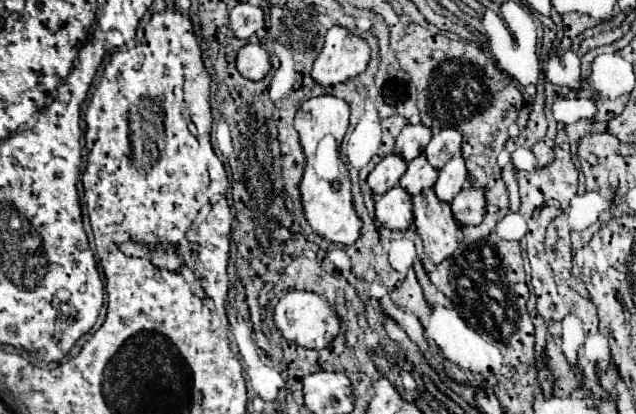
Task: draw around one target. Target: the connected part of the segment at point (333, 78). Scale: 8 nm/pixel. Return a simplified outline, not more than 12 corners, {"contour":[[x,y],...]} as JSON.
{"contour":[[331,27],[311,77],[335,87],[361,75],[369,45]]}

